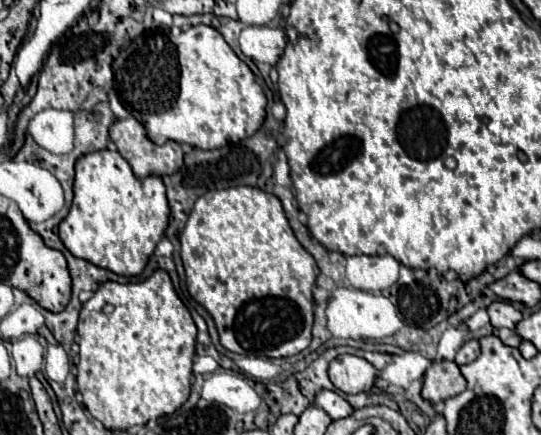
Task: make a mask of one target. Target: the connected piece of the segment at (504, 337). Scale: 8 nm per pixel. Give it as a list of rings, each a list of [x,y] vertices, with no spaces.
[[[501,328],[499,329],[499,335],[498,337],[501,339],[501,341],[510,347],[518,348],[519,345],[522,342],[522,338],[517,336],[514,331],[511,331],[507,328]]]

